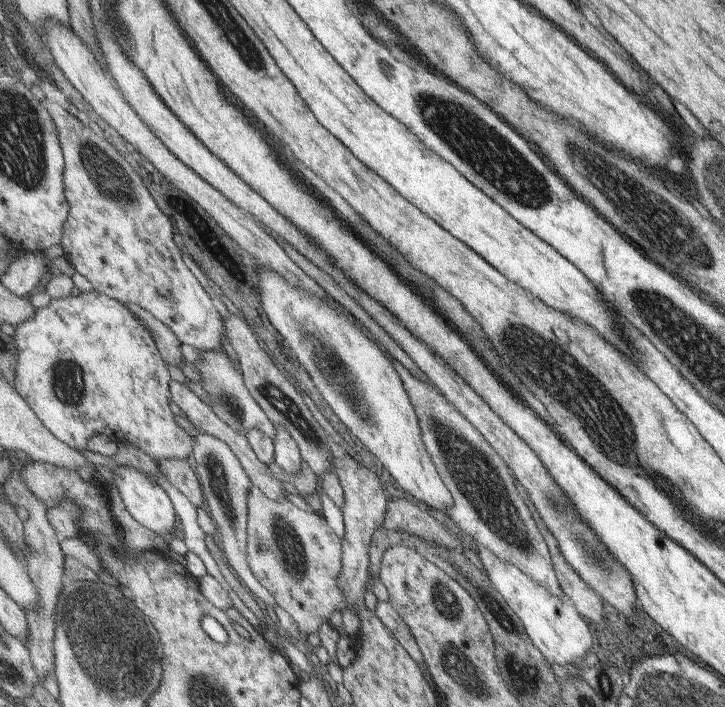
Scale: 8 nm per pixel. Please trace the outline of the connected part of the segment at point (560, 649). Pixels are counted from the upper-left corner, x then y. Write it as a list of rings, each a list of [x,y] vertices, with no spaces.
[[[477,543],[478,556],[485,568],[485,573],[492,581],[494,588],[502,595],[506,604],[520,618],[526,634],[532,644],[546,657],[550,663],[565,666],[578,662],[590,648],[590,628],[576,612],[574,603],[566,597],[557,597],[537,581],[523,573],[513,562],[499,559],[489,548]]]

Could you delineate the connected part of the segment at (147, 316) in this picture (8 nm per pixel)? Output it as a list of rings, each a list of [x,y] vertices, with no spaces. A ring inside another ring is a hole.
[[[139,304],[128,305],[137,314],[138,317],[146,324],[149,331],[157,339],[158,346],[165,356],[168,363],[175,366],[180,366],[184,360],[182,354],[182,341],[174,332],[170,325],[162,322],[158,317],[155,317],[149,310],[142,308]]]

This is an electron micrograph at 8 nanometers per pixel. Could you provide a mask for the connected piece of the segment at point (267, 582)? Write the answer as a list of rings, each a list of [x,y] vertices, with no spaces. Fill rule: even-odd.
[[[253,486],[249,492],[249,551],[253,571],[260,582],[272,592],[278,605],[294,616],[306,636],[318,634],[332,614],[344,610],[345,596],[338,586],[338,575],[342,570],[341,538],[334,532],[330,522],[323,514],[304,510],[288,499],[273,499],[259,486]]]

